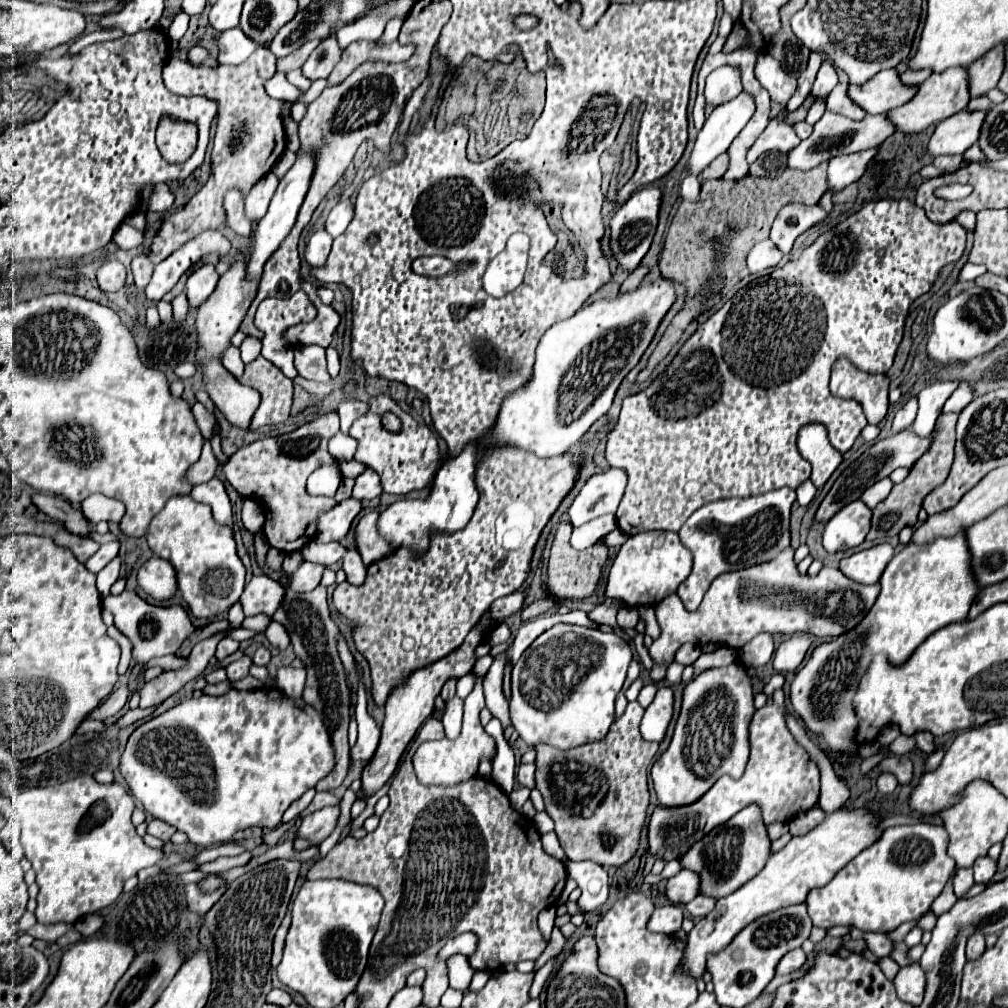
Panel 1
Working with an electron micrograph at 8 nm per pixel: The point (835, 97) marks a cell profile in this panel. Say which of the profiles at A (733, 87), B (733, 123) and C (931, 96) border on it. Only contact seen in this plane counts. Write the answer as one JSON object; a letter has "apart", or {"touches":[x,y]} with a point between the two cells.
{"A":"apart","B":"apart","C":"apart"}

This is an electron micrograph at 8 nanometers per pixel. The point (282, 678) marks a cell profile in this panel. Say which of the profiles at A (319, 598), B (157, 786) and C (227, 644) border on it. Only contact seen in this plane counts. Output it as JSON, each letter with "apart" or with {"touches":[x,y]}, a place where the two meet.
{"A":{"touches":[305,682]},"B":{"touches":[287,695]},"C":"apart"}

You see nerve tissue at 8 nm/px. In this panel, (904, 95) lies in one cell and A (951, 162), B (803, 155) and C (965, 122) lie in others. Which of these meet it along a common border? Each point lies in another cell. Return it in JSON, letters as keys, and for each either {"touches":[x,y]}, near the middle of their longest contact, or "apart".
{"A":"apart","B":{"touches":[876,114]},"C":"apart"}

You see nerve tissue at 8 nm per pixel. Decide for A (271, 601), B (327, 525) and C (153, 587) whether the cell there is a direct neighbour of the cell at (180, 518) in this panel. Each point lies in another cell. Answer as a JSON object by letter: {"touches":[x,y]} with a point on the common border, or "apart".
{"A":{"touches":[242,591]},"B":"apart","C":{"touches":[171,564]}}

